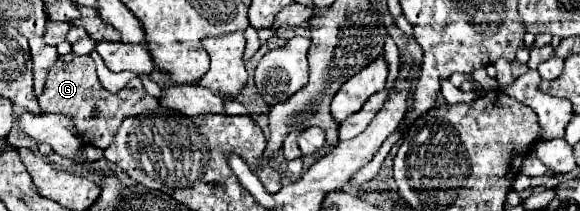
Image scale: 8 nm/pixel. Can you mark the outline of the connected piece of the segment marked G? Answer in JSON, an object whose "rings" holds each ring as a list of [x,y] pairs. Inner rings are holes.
{"rings":[[[68,53],[64,57],[58,57],[52,65],[44,91],[38,97],[42,113],[62,113],[68,115],[74,121],[74,127],[82,141],[88,141],[88,145],[106,149],[118,131],[120,123],[130,115],[140,115],[144,111],[152,111],[158,107],[158,99],[150,97],[146,89],[142,87],[140,79],[134,77],[118,95],[108,93],[96,75],[96,67],[90,55],[74,55]]]}

